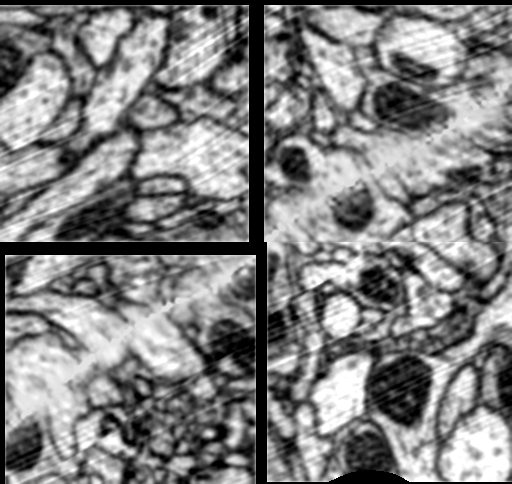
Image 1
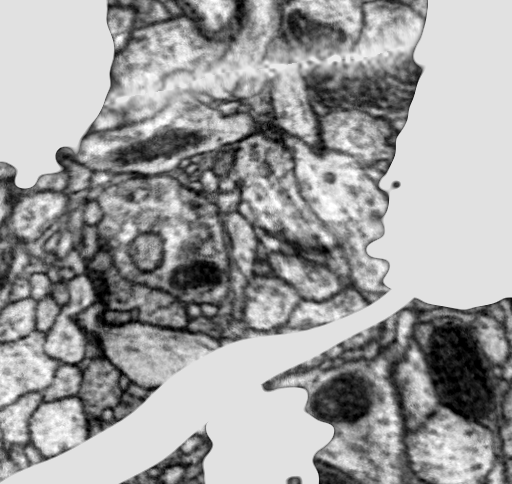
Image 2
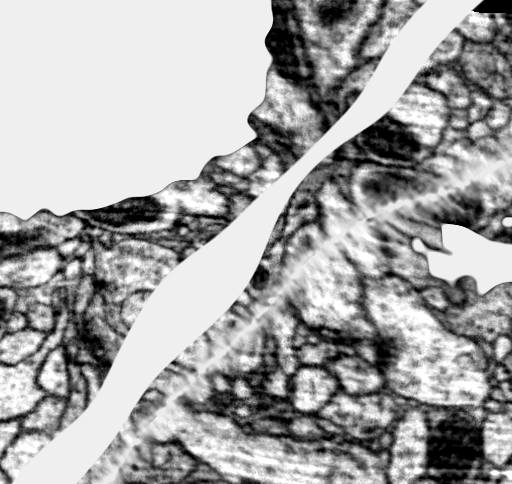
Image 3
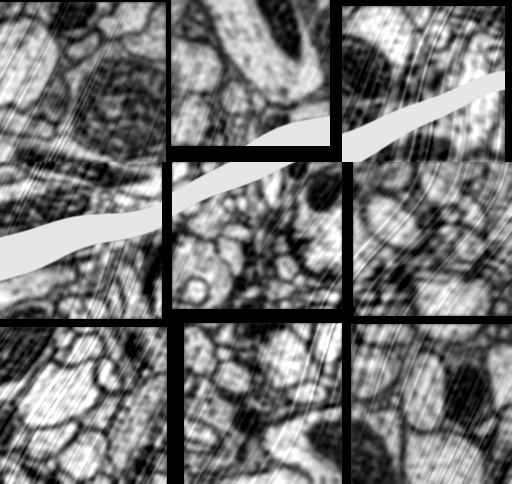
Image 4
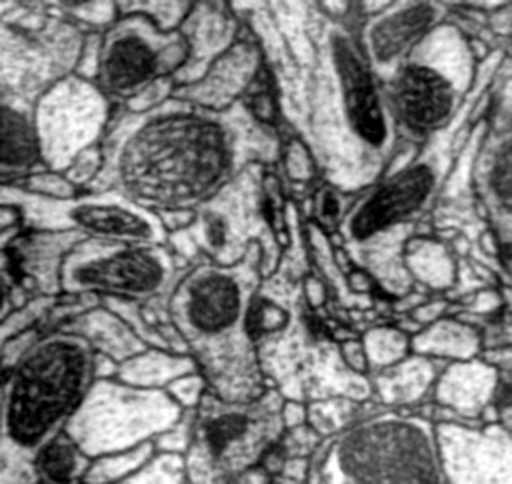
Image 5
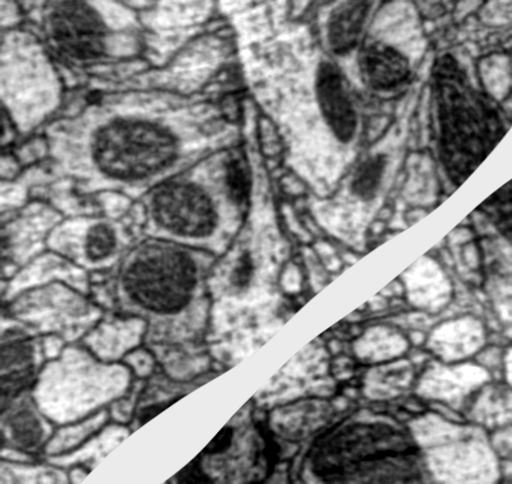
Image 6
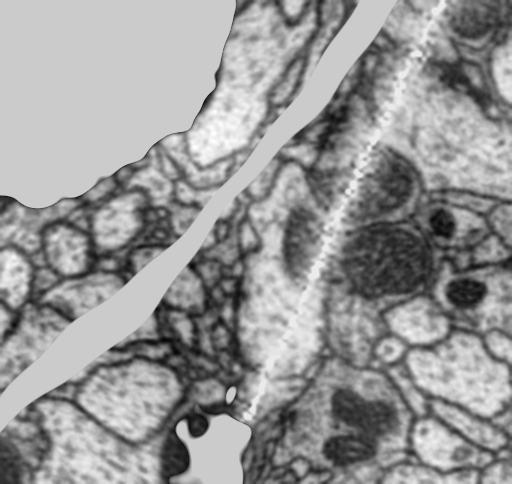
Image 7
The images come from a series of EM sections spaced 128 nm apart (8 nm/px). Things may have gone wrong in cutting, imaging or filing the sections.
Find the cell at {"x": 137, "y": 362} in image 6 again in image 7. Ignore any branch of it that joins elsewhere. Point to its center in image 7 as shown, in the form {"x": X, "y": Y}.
{"x": 389, "y": 350}

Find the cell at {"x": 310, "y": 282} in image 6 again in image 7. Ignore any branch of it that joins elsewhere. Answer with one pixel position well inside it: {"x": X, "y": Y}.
{"x": 211, "y": 272}

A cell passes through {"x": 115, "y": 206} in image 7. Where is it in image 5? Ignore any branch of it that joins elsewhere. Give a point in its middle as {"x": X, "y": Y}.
{"x": 431, "y": 264}

